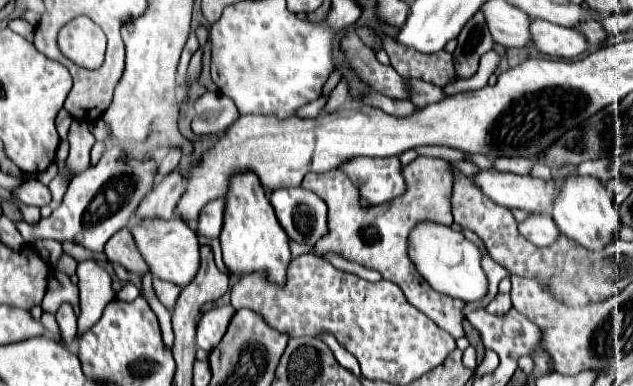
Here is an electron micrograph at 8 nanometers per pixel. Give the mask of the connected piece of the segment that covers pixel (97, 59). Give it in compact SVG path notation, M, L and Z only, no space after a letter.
M75 17L59 31L59 47L73 63L97 69L105 55L105 33L89 17Z

